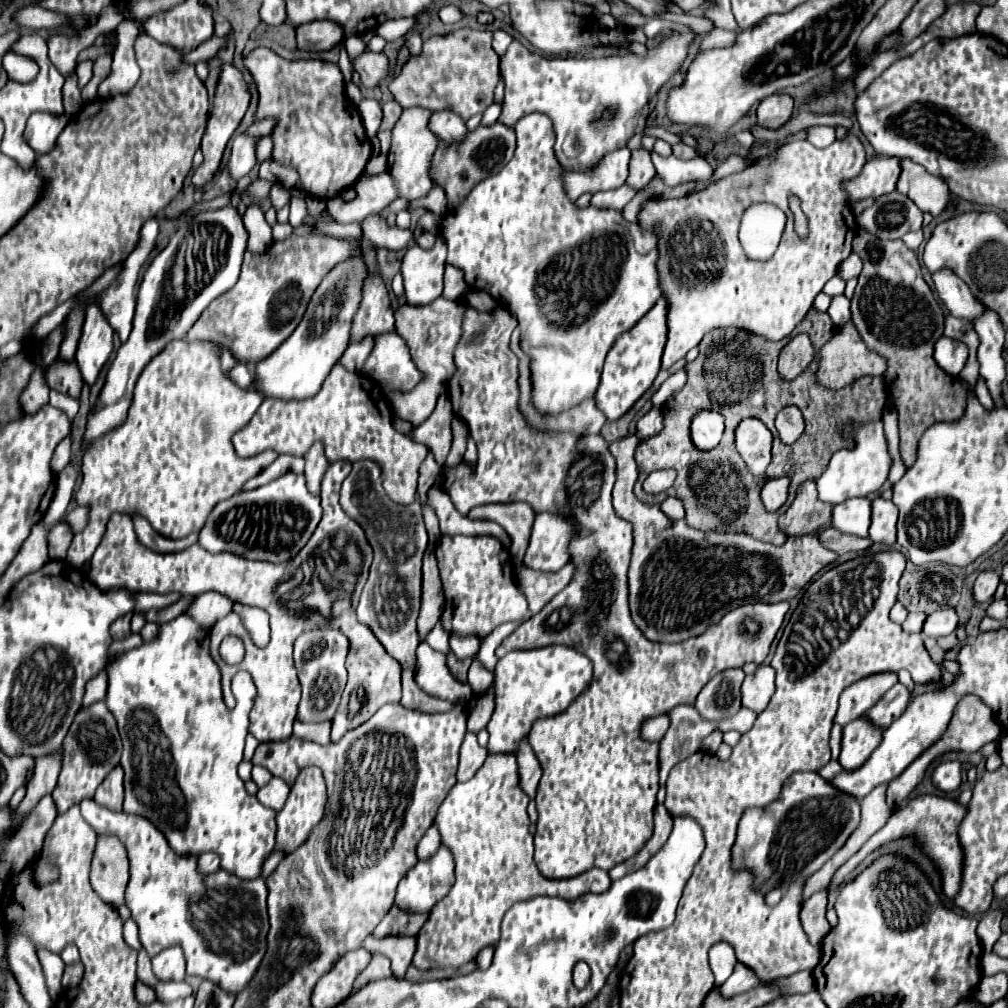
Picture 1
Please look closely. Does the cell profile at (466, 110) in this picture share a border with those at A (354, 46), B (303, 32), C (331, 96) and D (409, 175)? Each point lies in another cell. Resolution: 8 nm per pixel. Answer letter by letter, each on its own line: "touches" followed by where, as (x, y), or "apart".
A: apart
B: apart
C: apart
D: touches (420, 107)

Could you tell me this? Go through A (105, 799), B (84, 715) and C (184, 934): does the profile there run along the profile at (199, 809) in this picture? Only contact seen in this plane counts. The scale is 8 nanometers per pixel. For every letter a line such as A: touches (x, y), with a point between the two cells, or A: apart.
A: touches (123, 785)
B: touches (117, 729)
C: touches (161, 832)

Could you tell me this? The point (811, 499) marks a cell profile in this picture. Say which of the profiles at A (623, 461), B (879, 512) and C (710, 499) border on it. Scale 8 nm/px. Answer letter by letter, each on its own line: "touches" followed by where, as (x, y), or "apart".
A: touches (808, 533)
B: apart
C: touches (780, 516)

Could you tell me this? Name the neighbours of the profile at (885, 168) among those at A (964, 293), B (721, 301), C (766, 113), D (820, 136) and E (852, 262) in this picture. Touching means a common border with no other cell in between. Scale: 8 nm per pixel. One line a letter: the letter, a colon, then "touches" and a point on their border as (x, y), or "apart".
A: apart
B: touches (850, 178)
C: apart
D: apart
E: apart

